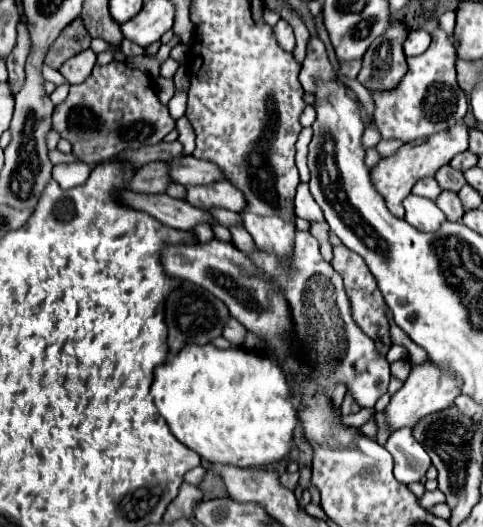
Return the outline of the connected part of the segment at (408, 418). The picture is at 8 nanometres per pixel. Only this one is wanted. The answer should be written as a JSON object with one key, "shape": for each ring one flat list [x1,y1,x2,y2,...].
{"shape":[[430,361,426,365,412,365,410,377,402,385,402,389,390,397,390,403,384,409,388,431,394,433,402,427,410,427,410,429,416,427,416,423,420,423,420,419,424,419,426,415,450,407,458,395,460,395,460,383,456,383,452,375,444,375,442,371,436,371,436,367,432,367]]}

